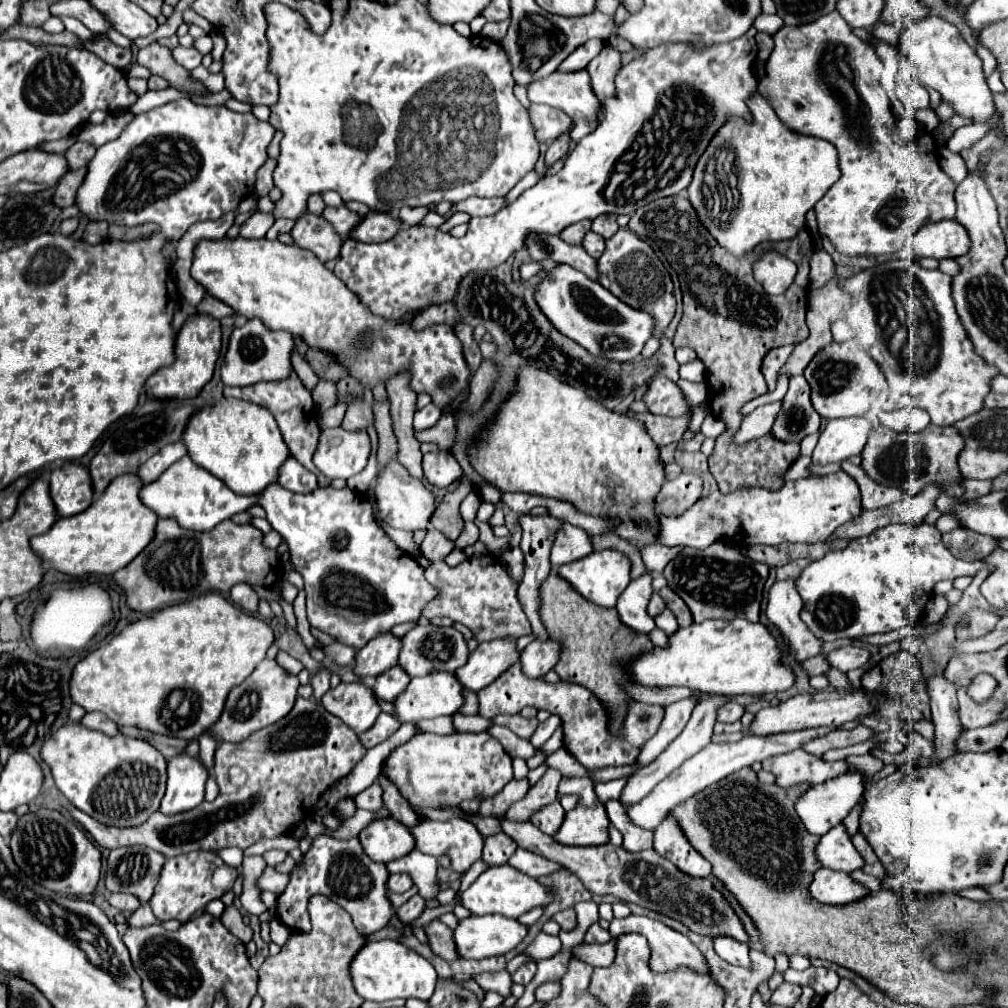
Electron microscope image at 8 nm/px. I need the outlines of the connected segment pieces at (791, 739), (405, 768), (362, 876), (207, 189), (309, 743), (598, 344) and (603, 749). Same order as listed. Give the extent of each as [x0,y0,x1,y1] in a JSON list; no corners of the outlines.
[[627,727,835,831],[383,733,513,805],[277,833,395,935],[75,99,275,241],[63,697,367,857],[535,265,653,363],[479,663,665,771]]

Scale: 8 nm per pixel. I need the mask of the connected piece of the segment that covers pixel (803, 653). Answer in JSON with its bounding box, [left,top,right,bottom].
[765,581,821,661]

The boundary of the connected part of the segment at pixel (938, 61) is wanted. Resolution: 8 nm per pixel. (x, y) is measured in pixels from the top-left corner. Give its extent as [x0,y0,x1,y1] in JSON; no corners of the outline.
[897,15,995,121]

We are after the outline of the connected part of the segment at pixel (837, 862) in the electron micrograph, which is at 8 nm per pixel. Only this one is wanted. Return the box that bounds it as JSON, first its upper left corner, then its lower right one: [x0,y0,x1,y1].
[817,823,865,873]

